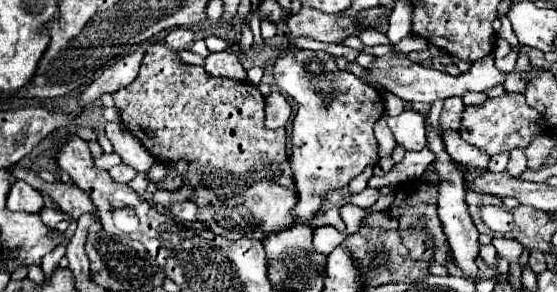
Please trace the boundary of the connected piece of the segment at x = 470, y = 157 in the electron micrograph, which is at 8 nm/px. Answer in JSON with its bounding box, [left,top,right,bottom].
[442,131,490,169]

